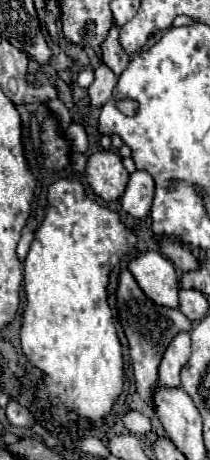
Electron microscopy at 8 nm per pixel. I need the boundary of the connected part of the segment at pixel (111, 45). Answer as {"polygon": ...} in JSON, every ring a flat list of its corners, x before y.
{"polygon":[[113,25,107,41,103,43,103,49,101,49,101,57,103,57,103,63,115,73,115,75,121,75,121,71,129,65,129,55,123,51,123,47,119,45,119,33,117,33,117,27]]}

